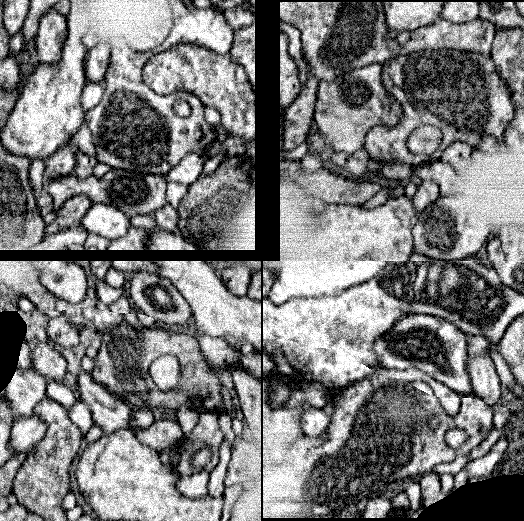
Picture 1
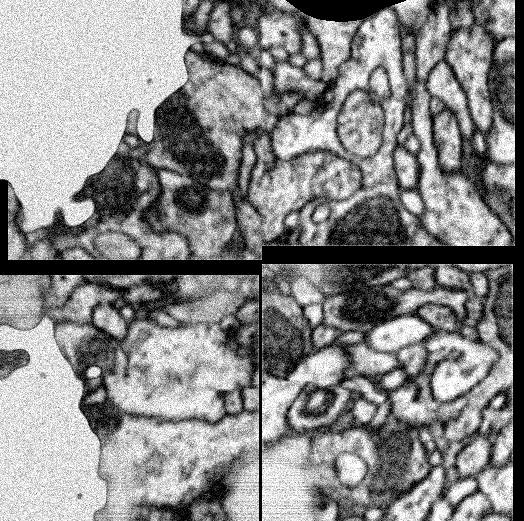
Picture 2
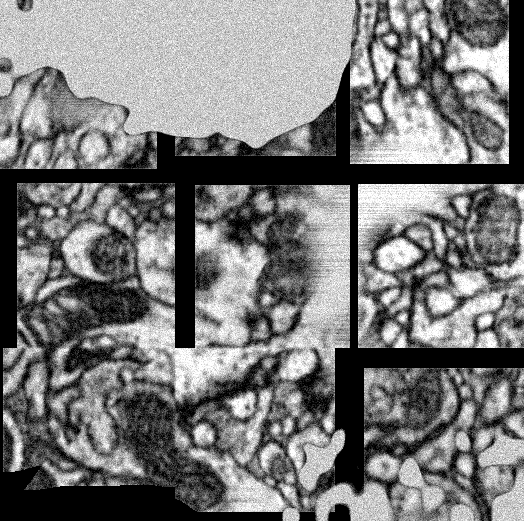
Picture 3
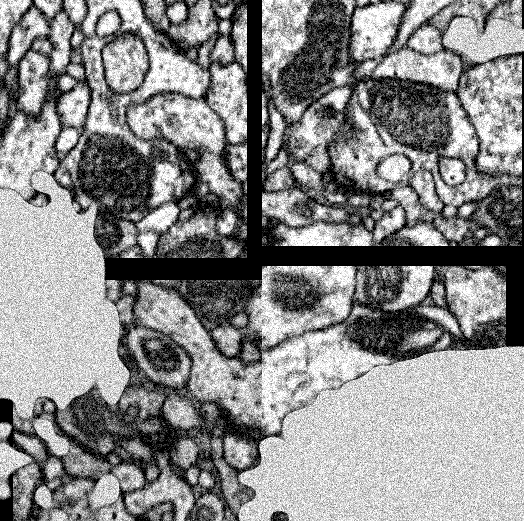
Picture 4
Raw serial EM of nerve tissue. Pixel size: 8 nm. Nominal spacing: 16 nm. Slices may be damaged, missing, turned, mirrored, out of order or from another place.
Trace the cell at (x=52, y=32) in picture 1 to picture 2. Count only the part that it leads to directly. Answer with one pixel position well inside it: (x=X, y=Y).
(x=446, y=133)

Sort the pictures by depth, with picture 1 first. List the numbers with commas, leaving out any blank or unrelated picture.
1, 2, 3, 4

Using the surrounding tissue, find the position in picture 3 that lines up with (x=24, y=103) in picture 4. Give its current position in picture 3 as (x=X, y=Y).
(x=415, y=79)

